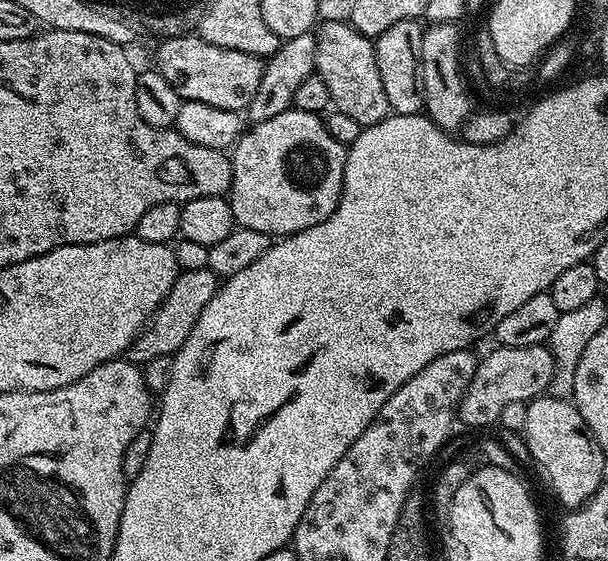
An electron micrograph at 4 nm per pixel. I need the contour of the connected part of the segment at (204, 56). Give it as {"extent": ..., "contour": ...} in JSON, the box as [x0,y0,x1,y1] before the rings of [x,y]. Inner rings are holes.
{"extent":[156,34,265,112],"contour":[[[190,34],[187,36],[171,36],[160,41],[161,44],[157,48],[157,64],[156,71],[163,74],[163,78],[167,78],[167,82],[171,82],[171,86],[175,86],[175,90],[180,94],[182,100],[198,100],[199,102],[207,102],[207,106],[219,106],[219,110],[235,110],[241,112],[248,109],[251,98],[255,98],[255,89],[259,87],[259,82],[263,79],[263,70],[265,69],[265,60],[255,54],[243,54],[243,50],[223,50],[223,46],[211,46],[211,42],[207,42],[199,35]]]}

